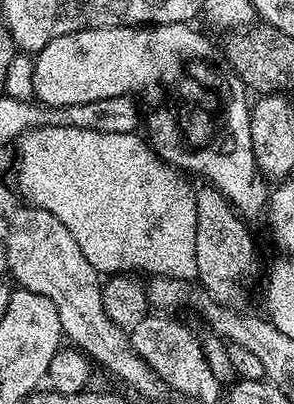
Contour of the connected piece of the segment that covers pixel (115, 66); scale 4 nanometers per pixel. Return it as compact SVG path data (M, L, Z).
M159 23L156 25L142 25L140 27L85 27L82 31L67 33L66 35L56 35L42 51L36 52L33 68L35 69L35 89L36 98L44 103L46 107L65 107L68 103L86 103L95 101L106 95L132 95L140 97L149 106L149 112L144 112L143 127L149 130L147 134L148 142L151 144L158 157L164 159L172 167L180 169L182 172L190 173L194 171L197 175L202 175L202 180L208 181L212 186L217 187L229 199L229 204L237 211L238 215L246 221L254 221L266 214L269 197L271 194L270 184L267 182L261 170L257 167L255 153L251 145L251 125L249 124L249 113L251 110L250 100L245 100L247 96L246 88L240 79L232 73L227 73L224 66L216 67L209 63L213 59L213 43L201 31L196 31L196 26L187 23Z

